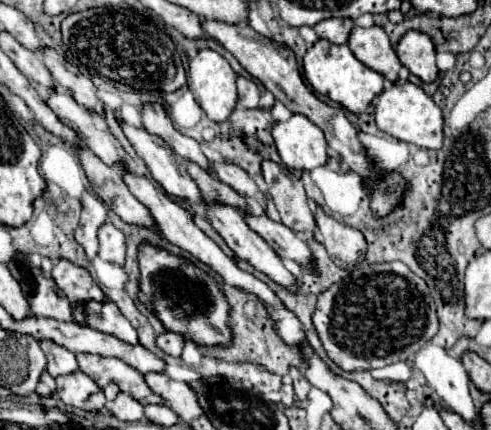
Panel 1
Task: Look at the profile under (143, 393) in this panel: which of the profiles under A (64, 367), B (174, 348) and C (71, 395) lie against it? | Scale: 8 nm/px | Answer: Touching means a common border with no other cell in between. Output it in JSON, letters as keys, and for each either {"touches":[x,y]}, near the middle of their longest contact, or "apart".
{"A":{"touches":[77,362]},"B":"apart","C":{"touches":[91,378]}}

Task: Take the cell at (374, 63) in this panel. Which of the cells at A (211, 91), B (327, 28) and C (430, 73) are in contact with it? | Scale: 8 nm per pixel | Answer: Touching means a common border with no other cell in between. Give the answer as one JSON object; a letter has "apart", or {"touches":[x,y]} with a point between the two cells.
{"A":"apart","B":{"touches":[349,34]},"C":{"touches":[396,55]}}

